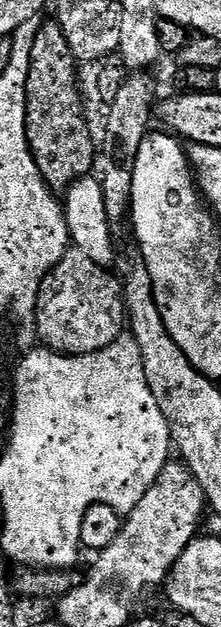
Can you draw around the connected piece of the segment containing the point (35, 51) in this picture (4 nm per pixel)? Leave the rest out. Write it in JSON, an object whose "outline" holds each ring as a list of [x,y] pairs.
{"outline":[[[55,19],[48,20],[41,26],[40,32],[36,30],[33,31],[31,35],[34,38],[34,46],[30,50],[30,78],[26,78],[26,138],[28,139],[28,145],[32,151],[34,162],[42,174],[42,178],[46,181],[46,183],[48,183],[48,187],[57,194],[64,194],[67,193],[68,188],[74,182],[78,182],[84,176],[93,175],[96,166],[98,140],[95,135],[92,137],[92,128],[88,125],[87,118],[84,117],[84,104],[80,101],[80,88],[76,85],[76,68],[78,68],[78,62],[70,50],[70,42],[66,42],[66,34],[62,30],[62,26]]]}

